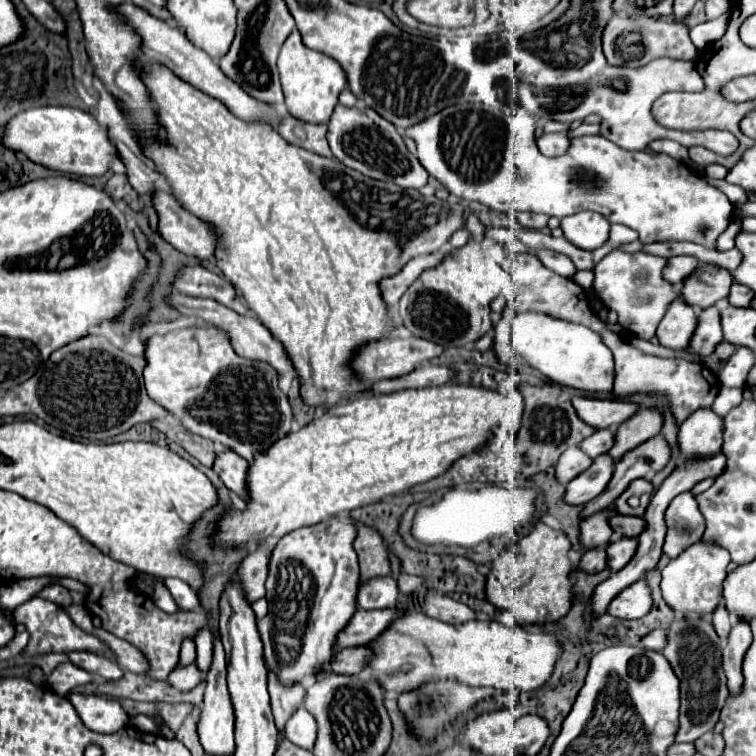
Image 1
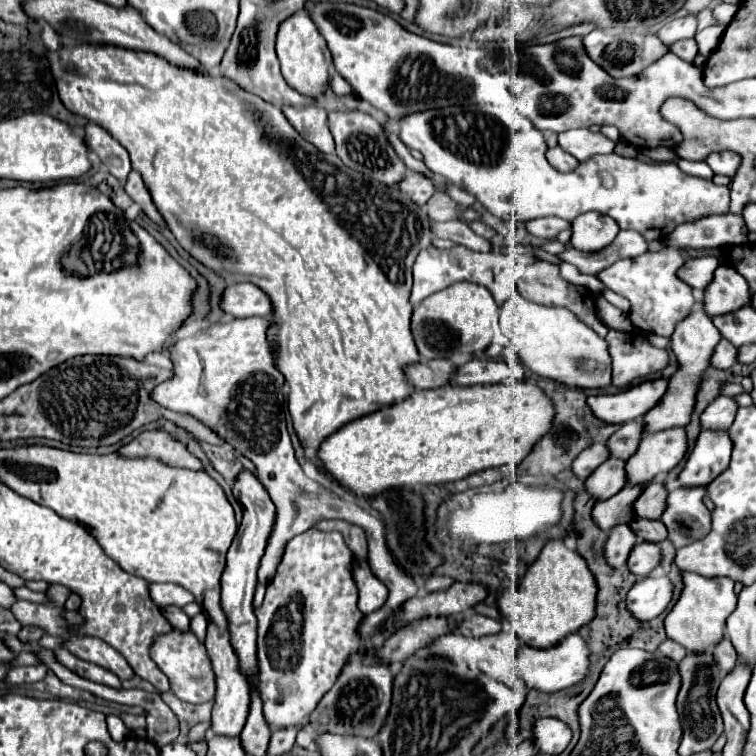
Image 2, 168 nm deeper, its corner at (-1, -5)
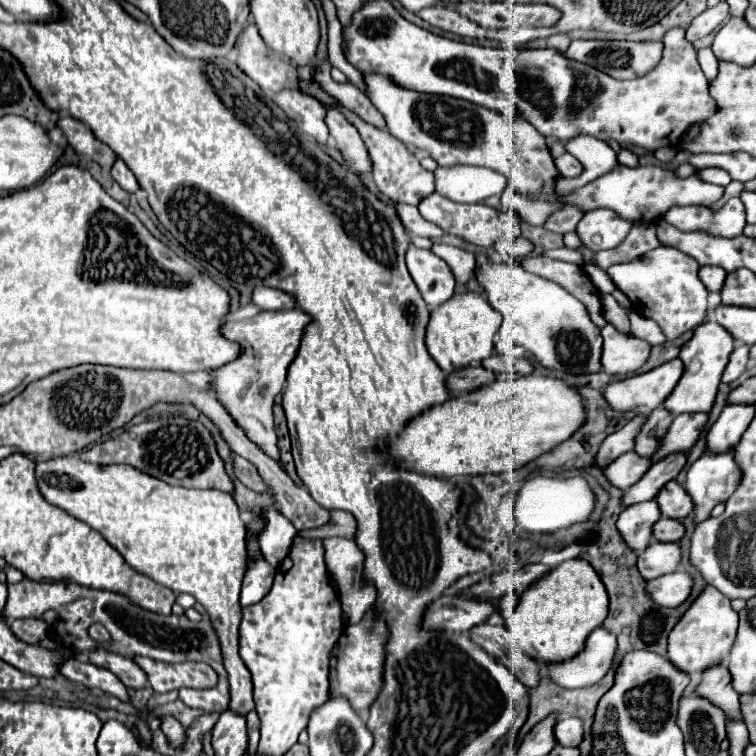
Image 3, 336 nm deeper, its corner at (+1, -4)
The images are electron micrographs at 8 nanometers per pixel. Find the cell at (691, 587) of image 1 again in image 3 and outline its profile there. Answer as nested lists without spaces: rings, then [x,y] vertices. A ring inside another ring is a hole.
[[[706,586],[698,594],[698,598],[690,604],[690,608],[682,614],[680,622],[672,628],[672,634],[668,636],[668,658],[676,668],[684,672],[706,670],[712,664],[724,662],[724,658],[732,648],[736,628],[738,628],[738,614],[730,606],[730,600],[716,588]]]

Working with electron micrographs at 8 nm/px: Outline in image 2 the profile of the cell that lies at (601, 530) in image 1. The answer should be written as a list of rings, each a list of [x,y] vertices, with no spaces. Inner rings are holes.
[[[626,485],[618,495],[598,501],[594,505],[594,521],[602,531],[610,531],[610,527],[616,527],[618,523],[632,521],[634,517],[634,501],[642,495],[646,485]]]

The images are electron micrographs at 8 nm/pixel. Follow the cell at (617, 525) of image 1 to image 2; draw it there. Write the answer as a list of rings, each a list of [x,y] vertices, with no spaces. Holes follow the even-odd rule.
[[[634,519],[630,523],[630,527],[634,527],[634,533],[644,539],[644,541],[654,541],[660,543],[668,537],[668,529],[662,521],[646,521],[646,519]]]

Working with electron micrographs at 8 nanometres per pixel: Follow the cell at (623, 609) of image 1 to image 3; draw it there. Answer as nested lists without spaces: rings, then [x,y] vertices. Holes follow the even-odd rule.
[[[672,572],[672,574],[664,574],[656,580],[648,580],[648,598],[652,598],[652,602],[656,602],[658,606],[668,606],[668,608],[676,608],[680,606],[692,588],[692,578],[686,572]]]

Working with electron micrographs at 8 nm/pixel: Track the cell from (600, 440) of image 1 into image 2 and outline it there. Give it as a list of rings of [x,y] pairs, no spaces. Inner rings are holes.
[[[642,419],[628,421],[608,439],[608,447],[614,457],[630,459],[630,455],[634,455],[634,451],[638,449],[642,437],[644,437],[644,421]]]

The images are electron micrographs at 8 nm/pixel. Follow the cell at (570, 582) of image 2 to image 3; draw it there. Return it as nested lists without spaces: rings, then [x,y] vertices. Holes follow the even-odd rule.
[[[572,558],[554,566],[532,590],[526,590],[506,618],[506,628],[524,654],[538,662],[562,662],[576,656],[586,636],[608,614],[608,594],[596,570],[584,558]]]

